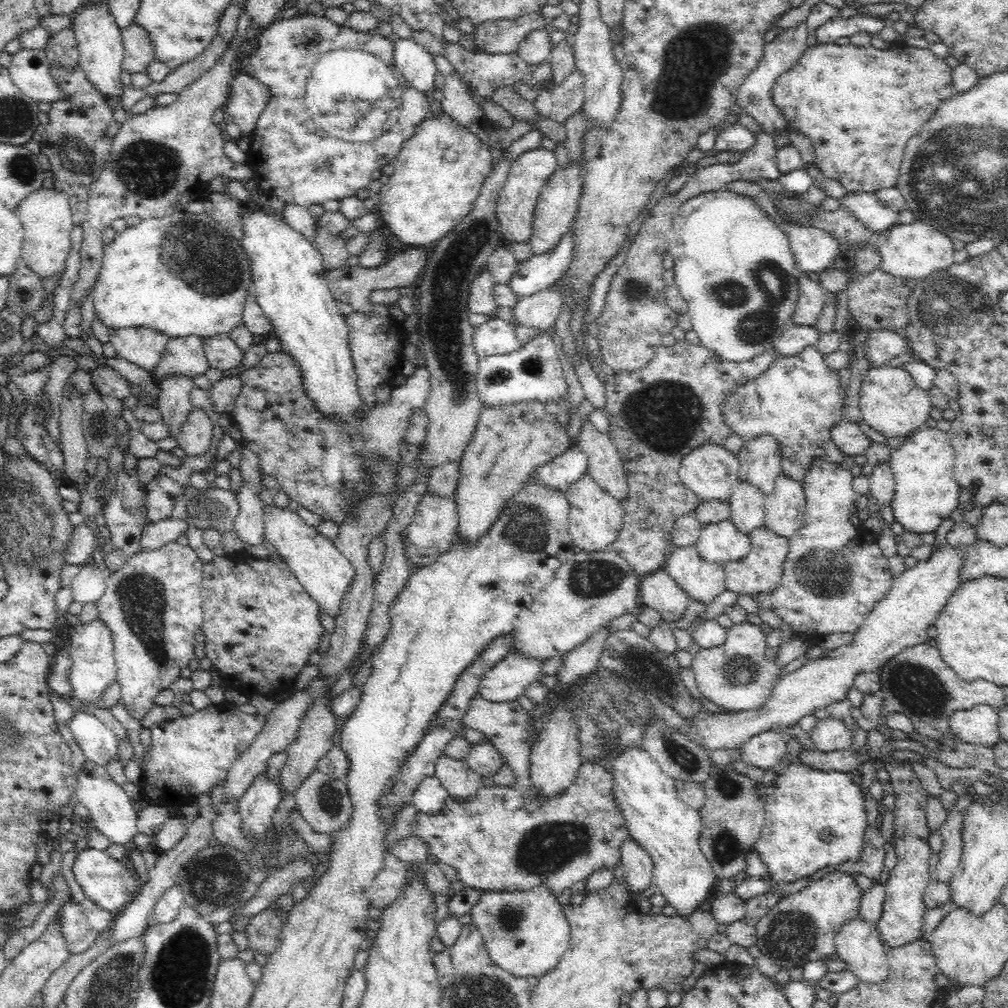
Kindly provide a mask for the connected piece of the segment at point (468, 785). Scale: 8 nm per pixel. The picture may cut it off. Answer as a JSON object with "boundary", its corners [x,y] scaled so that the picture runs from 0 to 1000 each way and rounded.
{"boundary":[[[446,750],[434,752],[432,771],[438,777],[446,791],[456,795],[470,790],[478,780],[476,769],[467,764],[461,755],[450,754]]]}

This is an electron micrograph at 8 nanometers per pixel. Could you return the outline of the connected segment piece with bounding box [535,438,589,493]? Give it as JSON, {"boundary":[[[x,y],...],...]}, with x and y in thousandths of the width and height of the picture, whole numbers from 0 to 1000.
{"boundary":[[[571,435],[562,449],[536,462],[531,470],[538,481],[563,489],[570,478],[582,470],[583,455],[581,449],[577,449],[577,444],[573,442]]]}

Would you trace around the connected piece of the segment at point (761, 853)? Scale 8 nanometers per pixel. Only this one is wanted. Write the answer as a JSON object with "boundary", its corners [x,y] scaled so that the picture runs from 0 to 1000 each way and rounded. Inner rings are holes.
{"boundary":[[[799,755],[785,757],[775,769],[771,769],[769,778],[759,792],[759,813],[752,833],[747,842],[760,858],[765,875],[788,875],[803,870],[814,861],[835,855],[851,855],[858,836],[861,819],[857,791],[851,780],[840,767],[807,762]]]}

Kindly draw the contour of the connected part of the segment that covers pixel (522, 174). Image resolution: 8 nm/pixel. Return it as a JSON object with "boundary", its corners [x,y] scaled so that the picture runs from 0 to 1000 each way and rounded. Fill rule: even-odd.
{"boundary":[[[534,146],[518,152],[507,162],[502,183],[498,186],[491,204],[491,213],[496,221],[494,229],[501,241],[523,241],[529,226],[529,212],[537,187],[542,178],[552,169],[549,150]]]}

